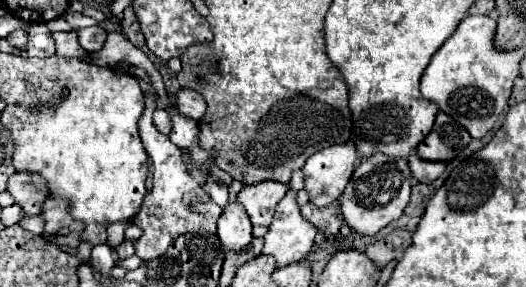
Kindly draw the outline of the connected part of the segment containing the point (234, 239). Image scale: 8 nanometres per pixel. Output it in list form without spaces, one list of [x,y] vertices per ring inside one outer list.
[[[229,203],[219,217],[219,239],[225,251],[245,251],[251,243],[251,223],[239,203]]]

